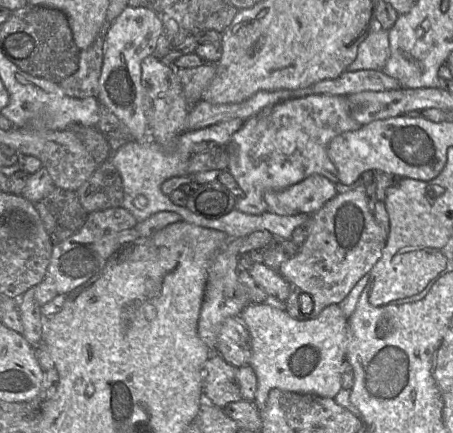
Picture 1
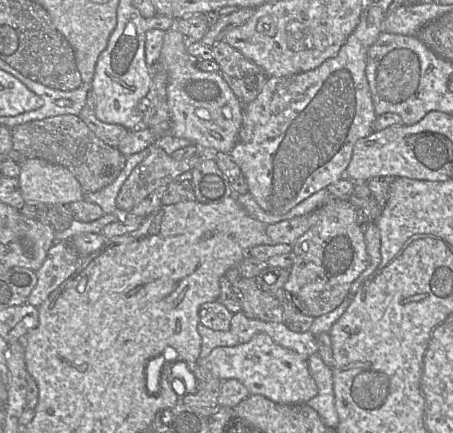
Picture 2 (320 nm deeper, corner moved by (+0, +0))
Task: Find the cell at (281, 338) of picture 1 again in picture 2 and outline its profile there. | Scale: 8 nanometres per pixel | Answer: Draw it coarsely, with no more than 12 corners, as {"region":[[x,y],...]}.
{"region":[[258,333],[197,363],[250,395],[306,404],[307,361]]}

